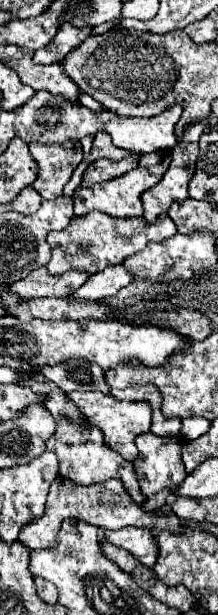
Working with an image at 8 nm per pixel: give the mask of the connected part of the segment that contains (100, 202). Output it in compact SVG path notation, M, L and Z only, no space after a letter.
M159 150L159 152L151 152L151 154L145 154L139 158L139 164L137 168L133 168L131 172L115 178L115 180L107 180L103 184L95 184L91 188L77 188L75 190L75 200L73 200L73 208L75 208L75 216L83 216L91 210L99 210L99 212L105 212L109 216L115 216L115 218L129 218L129 216L141 216L143 214L143 204L141 204L141 194L145 190L149 190L151 186L155 186L163 174L167 172L169 168L169 162L171 162L171 154L165 152L165 150Z

